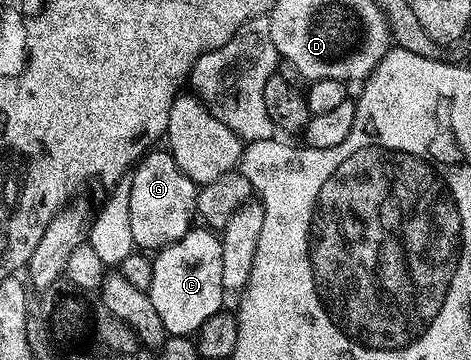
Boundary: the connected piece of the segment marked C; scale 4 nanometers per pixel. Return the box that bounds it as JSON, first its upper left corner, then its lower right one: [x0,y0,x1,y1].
[148,229,227,336]

